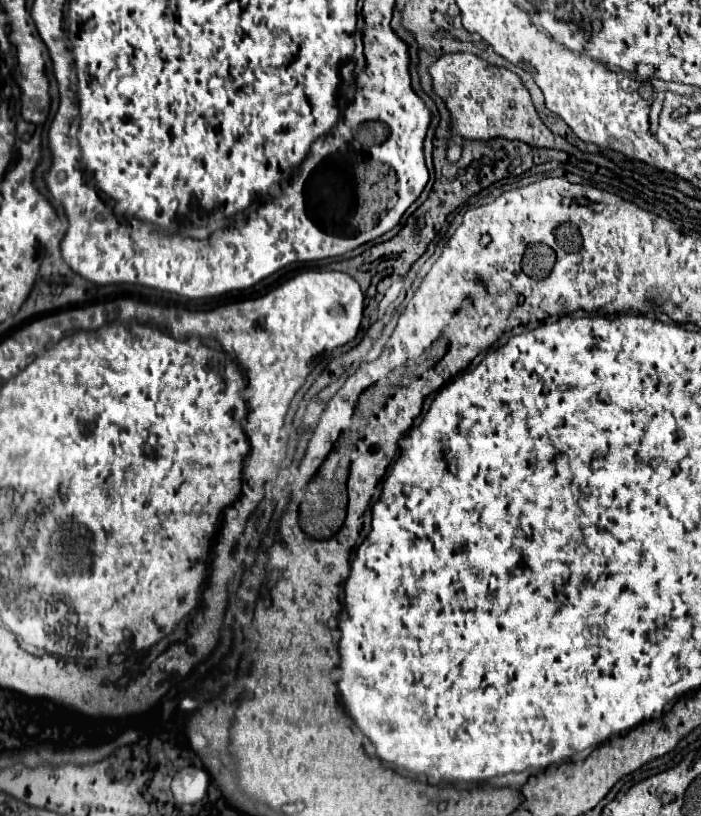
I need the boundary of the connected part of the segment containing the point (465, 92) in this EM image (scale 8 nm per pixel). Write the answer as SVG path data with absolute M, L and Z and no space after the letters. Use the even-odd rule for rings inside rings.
M455 52L455 54L443 54L437 62L431 64L429 74L433 78L433 90L437 96L441 96L451 110L451 130L455 136L469 138L469 140L491 140L497 136L503 136L507 140L521 140L527 142L529 146L535 148L557 148L565 150L571 156L579 160L587 160L599 166L605 166L611 171L616 171L617 175L629 177L630 172L622 170L619 166L611 162L609 158L603 158L601 154L587 154L569 144L565 138L553 134L543 120L539 118L531 94L525 88L523 80L507 70L493 66L485 62L483 58L477 58L475 54L469 52Z

